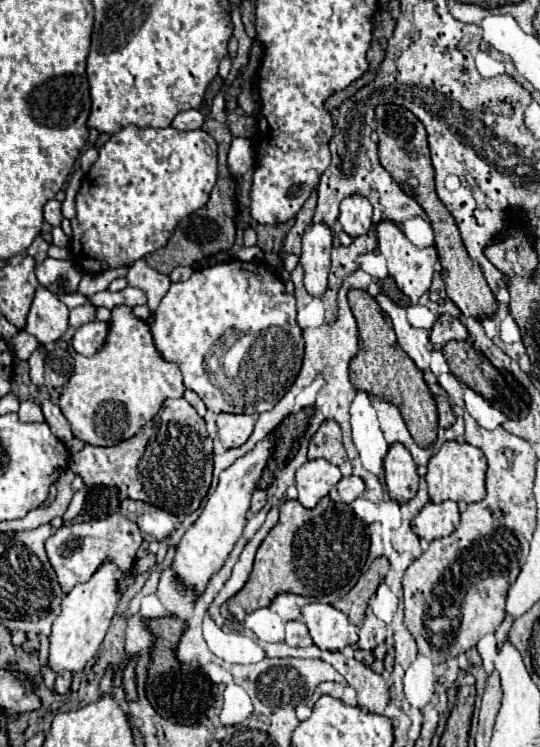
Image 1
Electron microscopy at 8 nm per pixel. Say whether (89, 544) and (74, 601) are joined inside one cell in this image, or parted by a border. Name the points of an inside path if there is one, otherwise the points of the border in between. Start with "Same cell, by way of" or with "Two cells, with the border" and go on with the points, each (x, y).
Two cells, with the border (65, 594), (70, 593), (78, 583), (89, 581), (90, 577), (100, 567), (104, 566), (104, 563), (112, 562), (122, 573), (127, 574)

